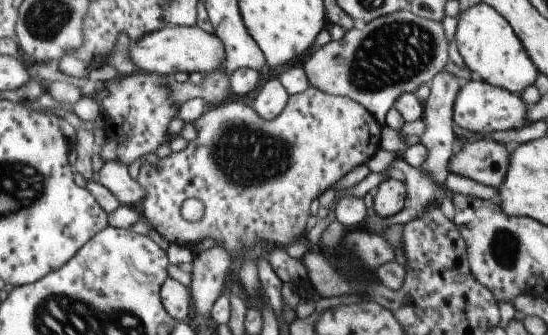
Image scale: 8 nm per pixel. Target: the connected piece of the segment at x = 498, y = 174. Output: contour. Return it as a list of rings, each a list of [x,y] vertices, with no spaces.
[[[472,137],[458,152],[451,153],[447,172],[497,189],[506,176],[509,158],[504,144],[489,137]]]

